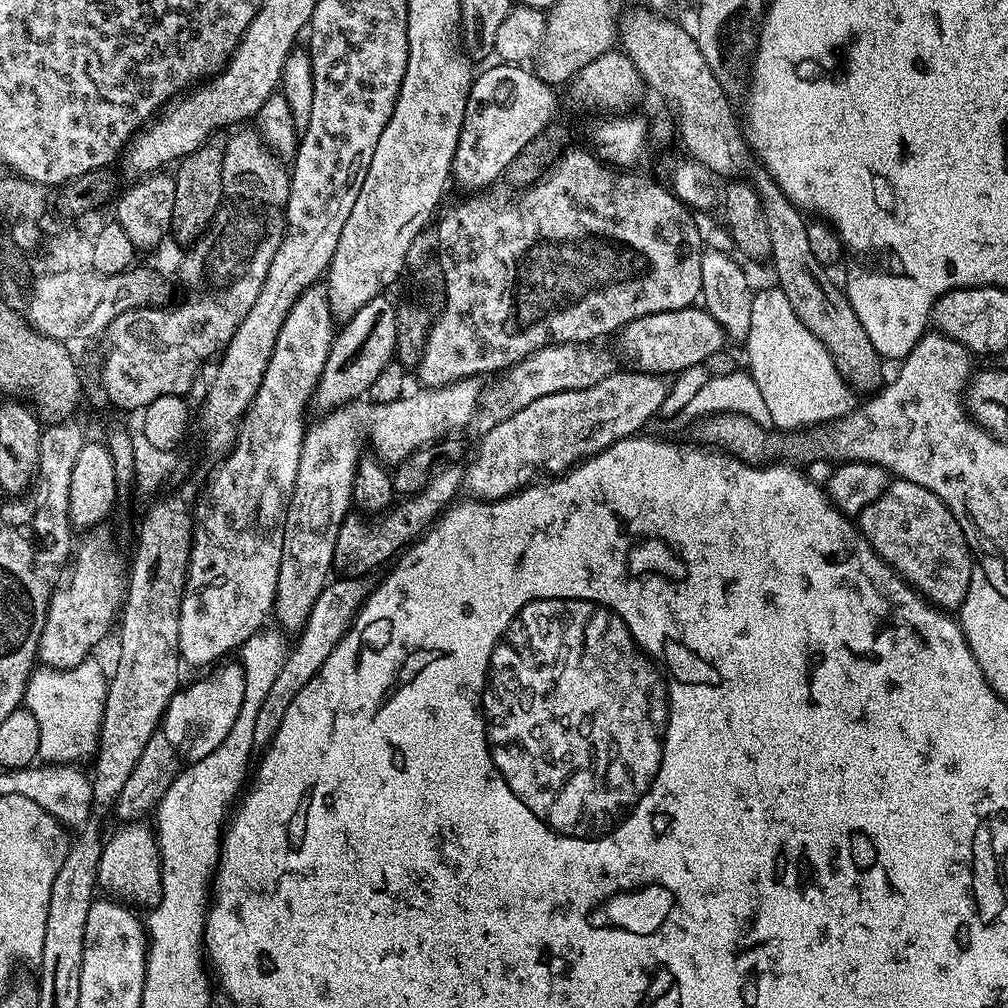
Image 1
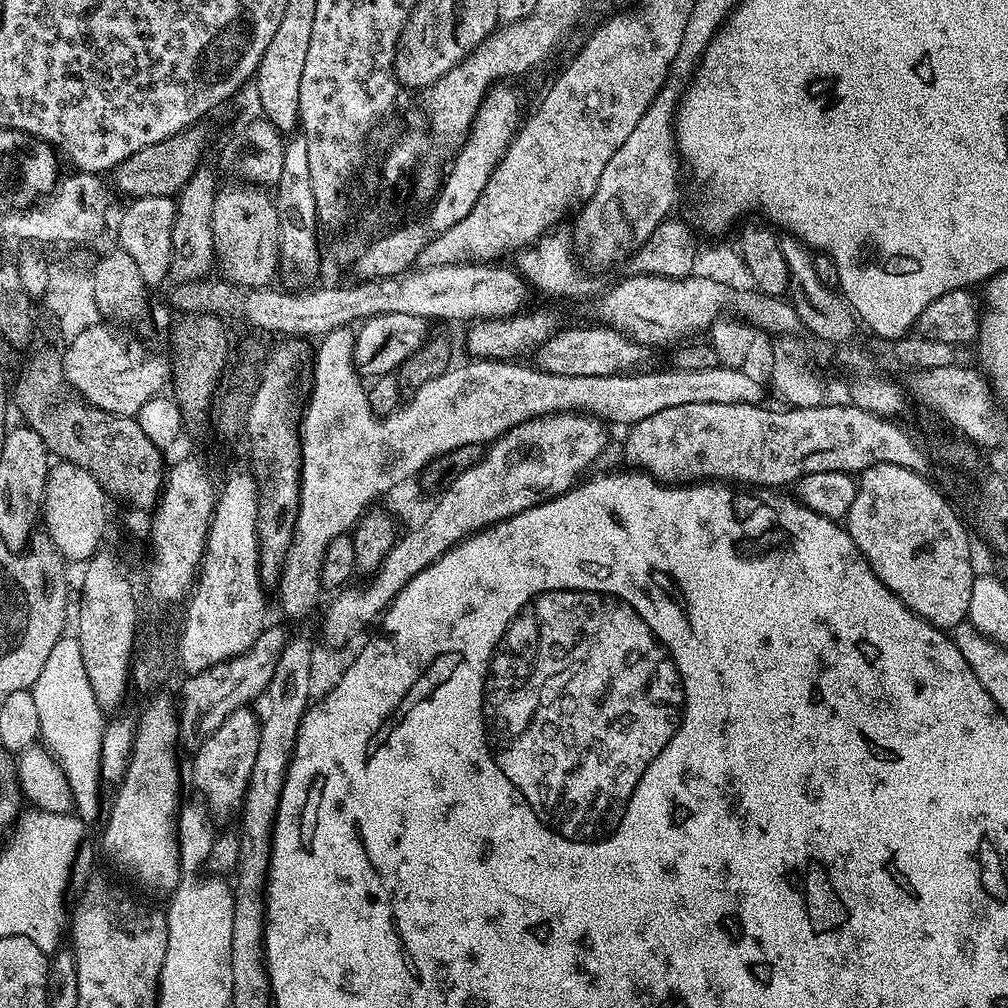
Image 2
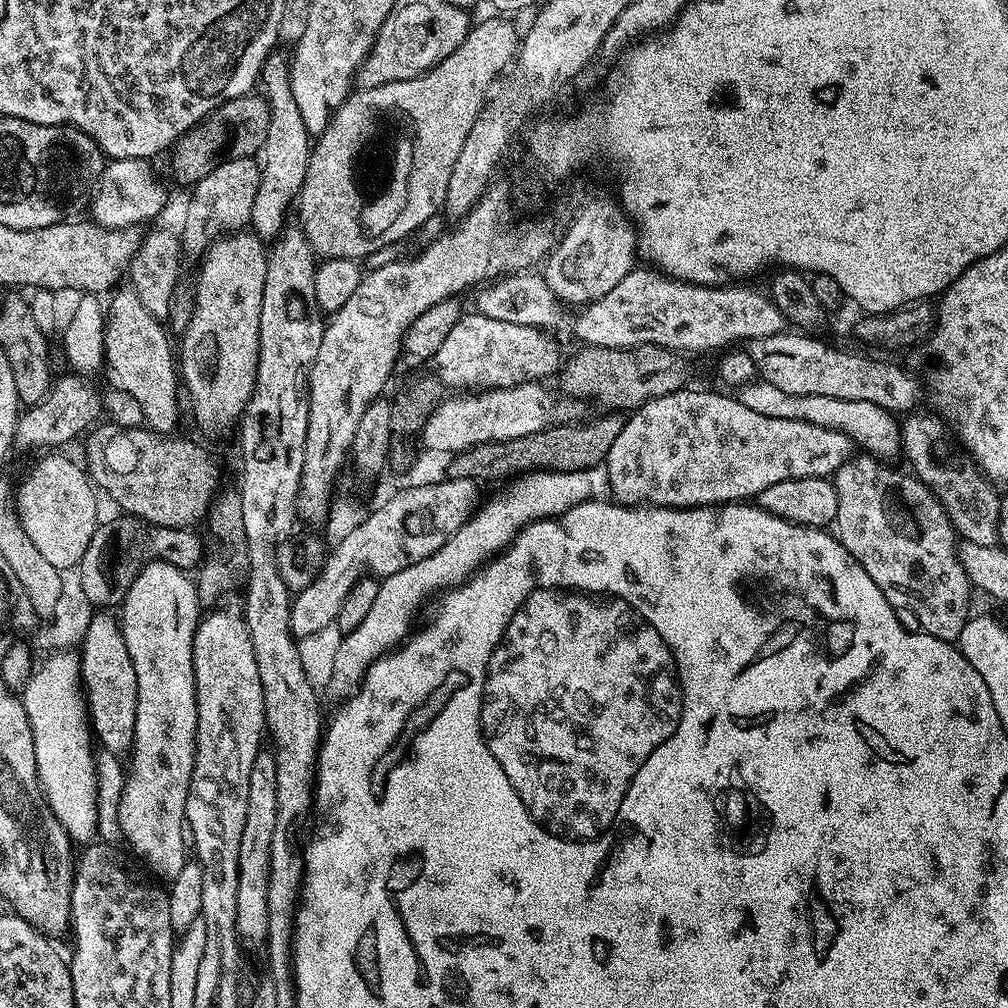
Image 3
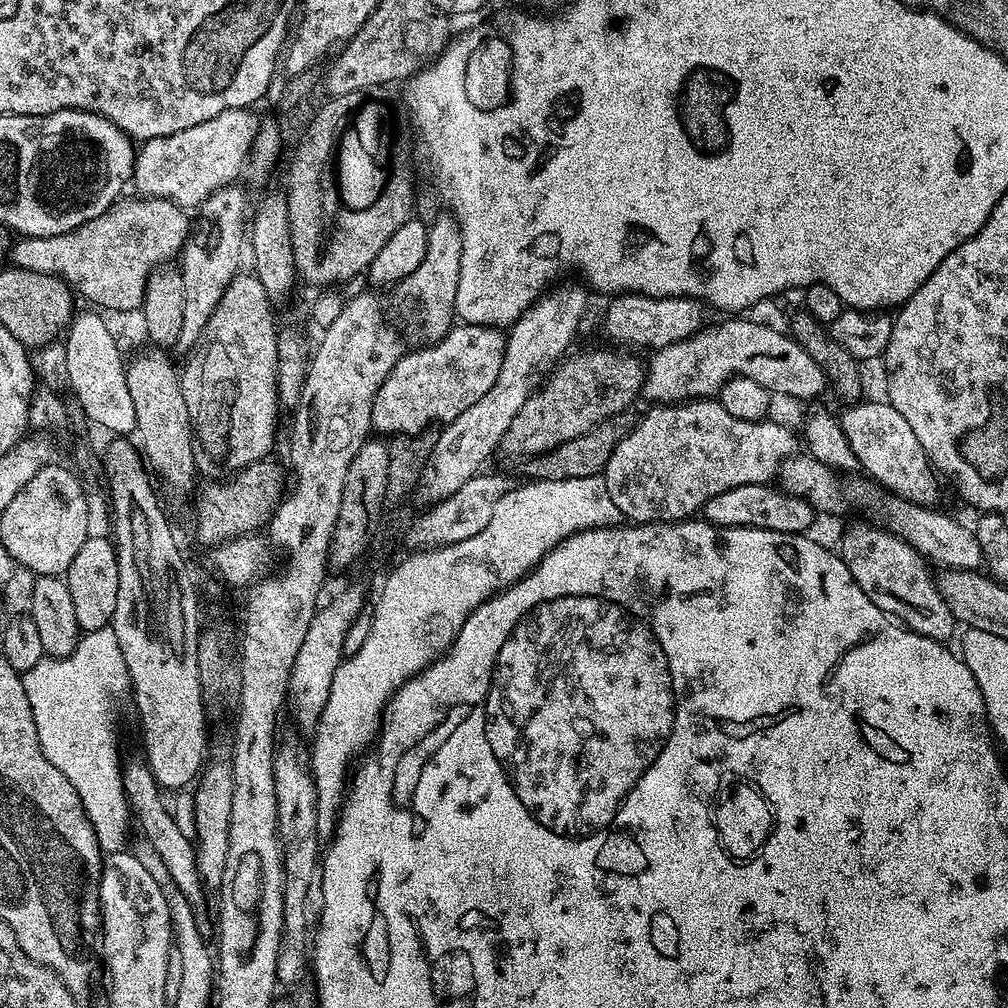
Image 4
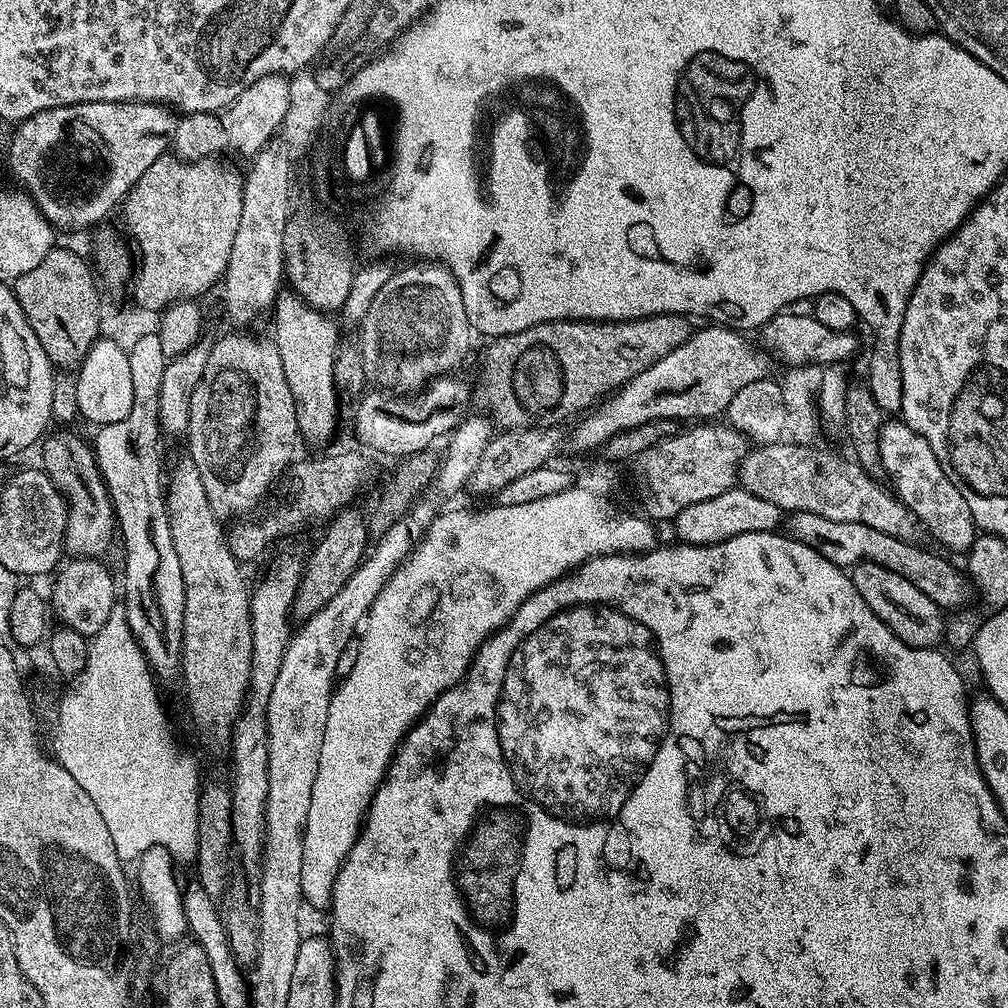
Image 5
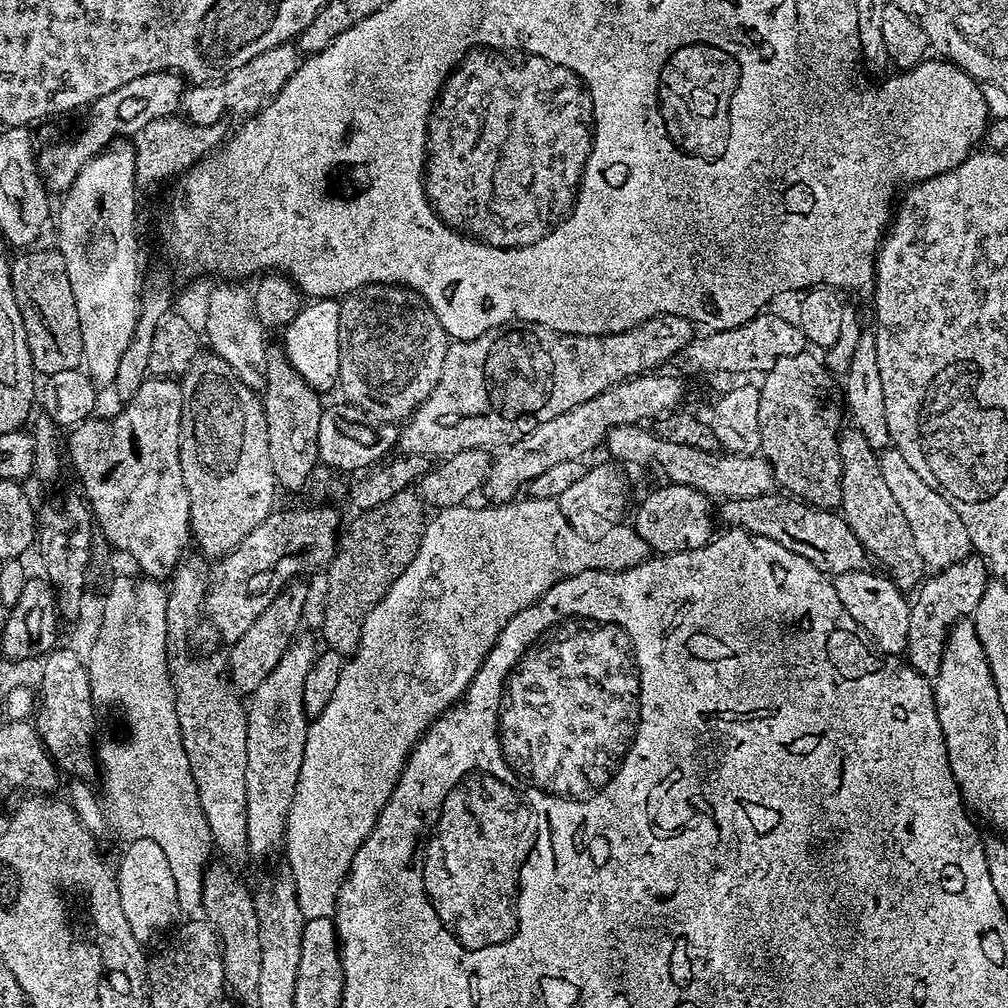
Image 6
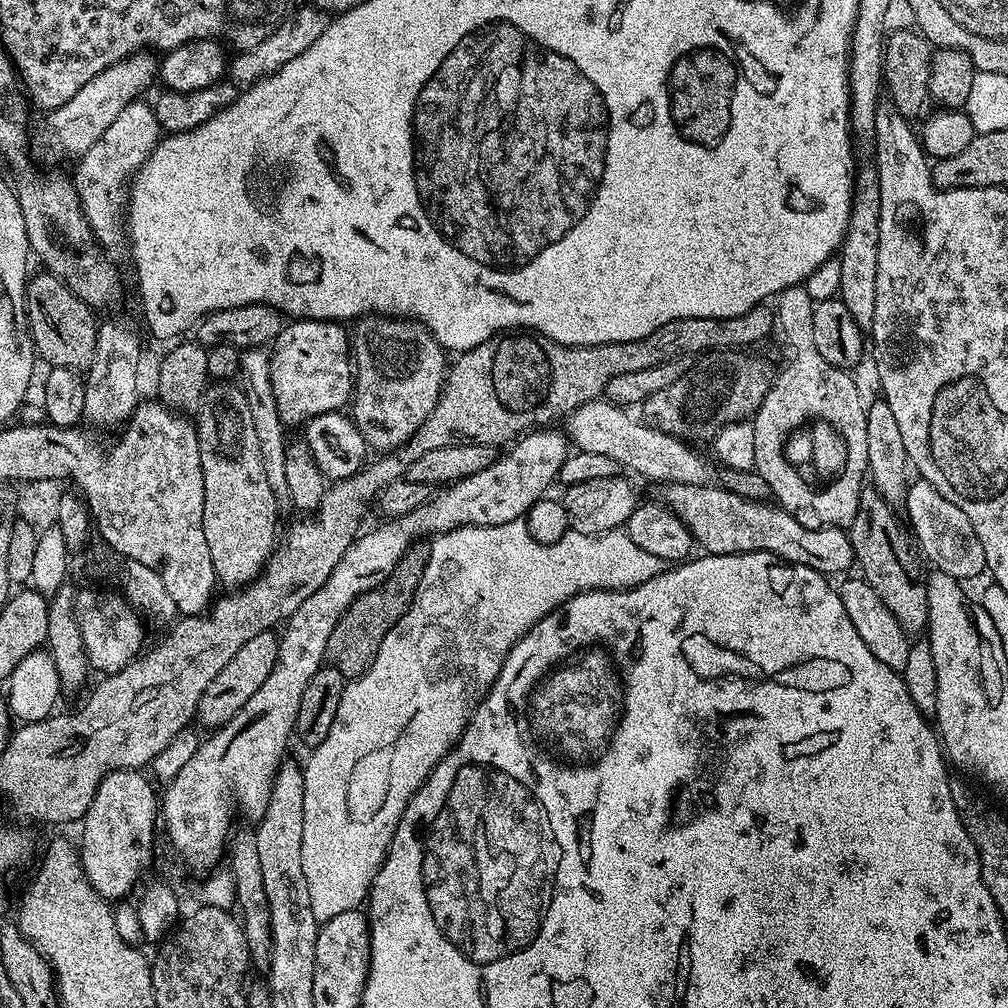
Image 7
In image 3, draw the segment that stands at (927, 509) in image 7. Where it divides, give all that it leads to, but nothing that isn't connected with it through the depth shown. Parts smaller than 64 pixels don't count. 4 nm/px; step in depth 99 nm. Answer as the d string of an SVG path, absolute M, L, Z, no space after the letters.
M753 380L745 383L738 392L738 399L750 410L768 418L806 421L823 428L838 429L847 434L853 443L875 459L894 460L901 453L900 427L897 417L884 407L872 402L848 402L845 399L821 395L787 394L773 383Z

